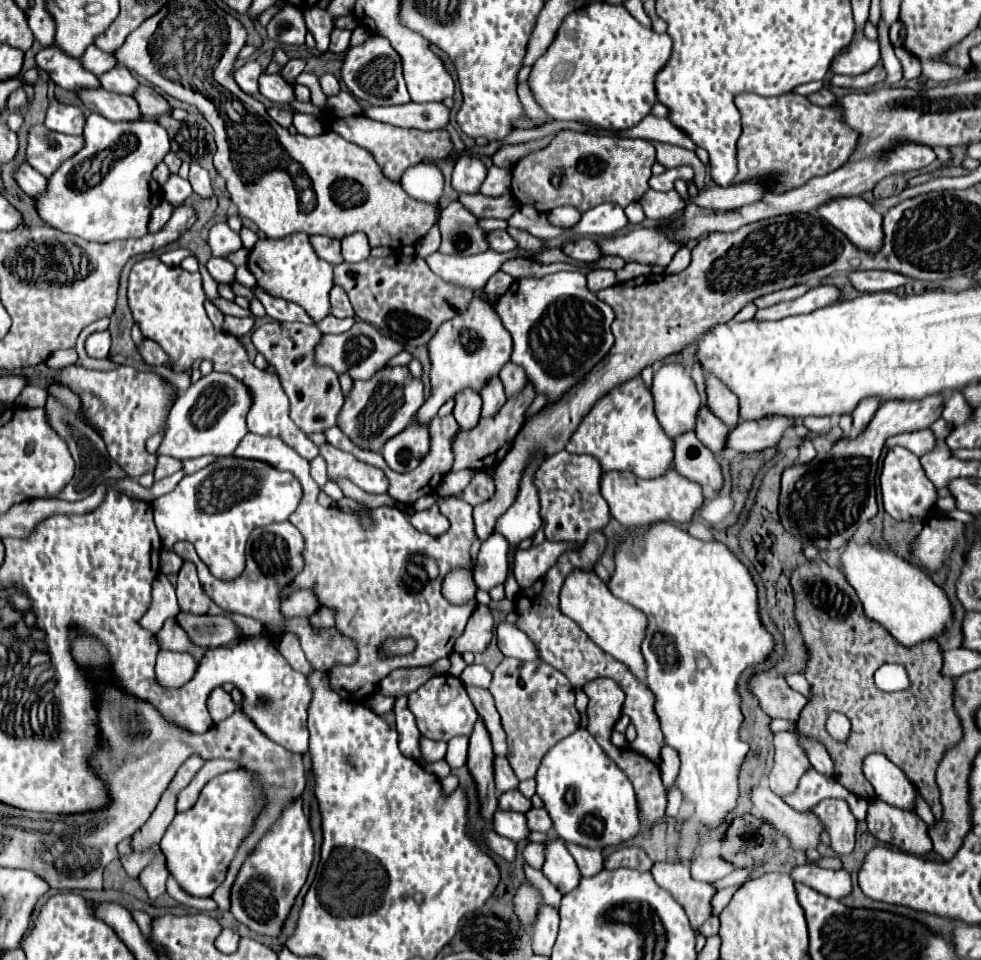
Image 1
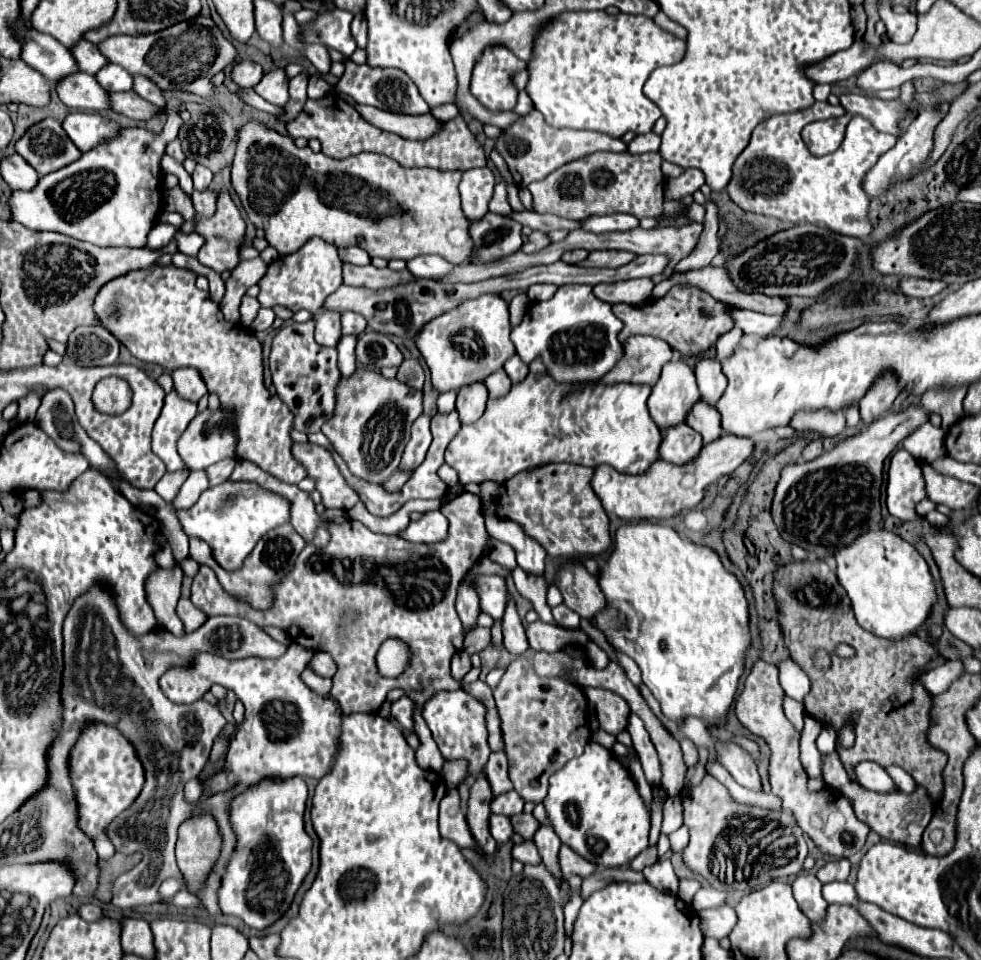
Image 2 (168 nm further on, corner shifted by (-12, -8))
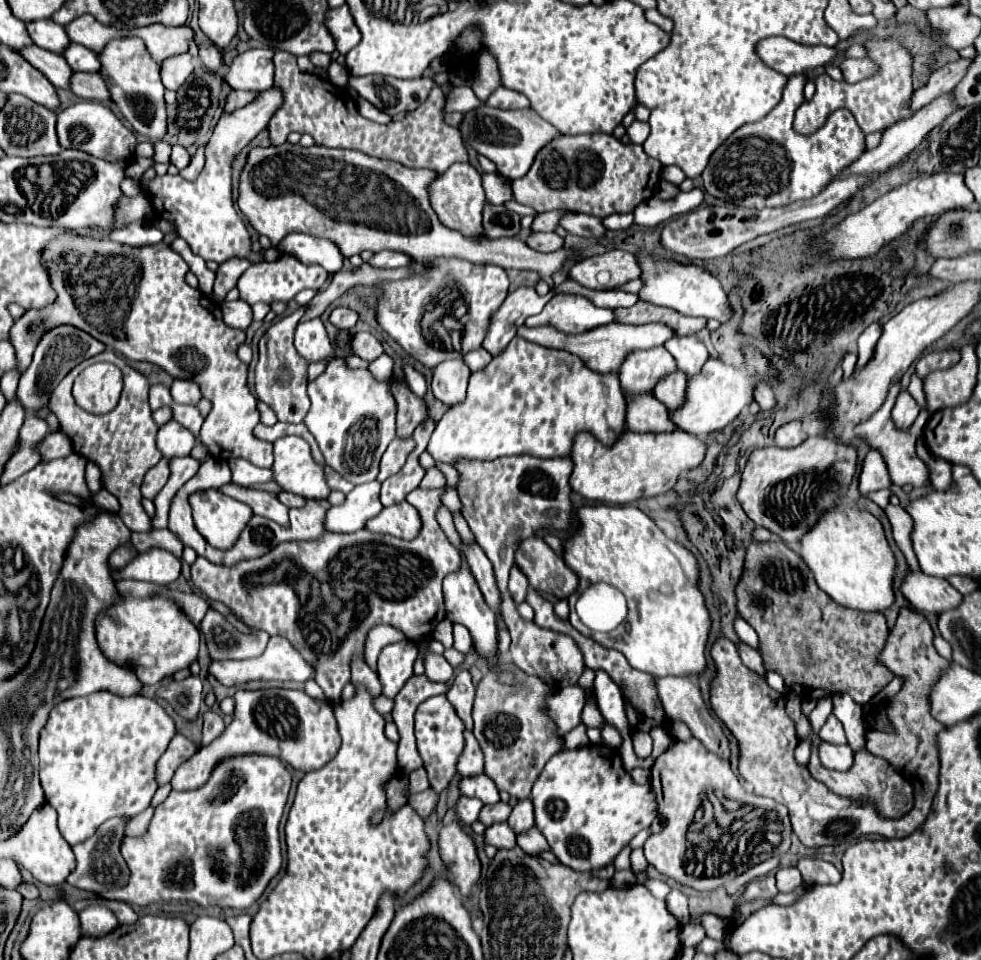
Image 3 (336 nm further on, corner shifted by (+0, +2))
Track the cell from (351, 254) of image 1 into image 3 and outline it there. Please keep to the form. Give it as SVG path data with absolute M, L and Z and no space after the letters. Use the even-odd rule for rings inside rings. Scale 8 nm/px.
M291 234L283 238L277 248L287 256L297 256L301 264L319 264L327 272L337 272L343 266L343 256L339 248L325 238L313 238L309 234Z

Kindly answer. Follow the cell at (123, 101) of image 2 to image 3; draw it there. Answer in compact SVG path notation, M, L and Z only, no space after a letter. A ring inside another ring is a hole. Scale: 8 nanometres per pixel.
M75 72L75 76L71 76L71 92L85 100L101 100L101 102L109 100L109 90L105 86L105 80L101 78L101 74L95 72L93 74Z

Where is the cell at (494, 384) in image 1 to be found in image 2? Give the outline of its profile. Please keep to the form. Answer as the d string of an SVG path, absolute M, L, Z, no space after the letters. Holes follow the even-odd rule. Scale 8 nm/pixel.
M497 370L485 378L485 386L489 390L489 398L501 398L511 388L511 380L507 378L505 370Z

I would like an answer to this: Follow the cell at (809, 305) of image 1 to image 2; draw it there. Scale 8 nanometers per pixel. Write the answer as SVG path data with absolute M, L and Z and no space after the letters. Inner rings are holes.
M733 310L733 318L737 328L741 328L743 332L757 334L761 338L767 338L771 332L775 332L785 320L785 316L769 316L751 310Z

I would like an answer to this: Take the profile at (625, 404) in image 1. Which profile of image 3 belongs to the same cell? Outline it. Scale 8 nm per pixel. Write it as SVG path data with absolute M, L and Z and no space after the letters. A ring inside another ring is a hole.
M515 336L507 348L503 348L503 352L499 352L499 356L493 356L493 360L487 364L487 368L481 368L479 372L473 372L471 378L469 378L469 388L467 388L467 396L463 402L451 406L443 418L439 420L433 436L431 436L431 442L427 446L427 452L435 458L435 460L441 460L441 462L447 462L447 464L453 464L455 460L459 458L469 458L469 460L495 460L495 458L501 458L501 456L515 456L515 454L533 454L533 456L539 456L539 458L557 458L557 456L569 456L571 452L571 444L573 444L573 438L575 434L587 430L591 432L597 440L601 440L603 444L613 444L617 440L617 436L625 430L625 394L619 386L619 380L617 380L617 374L599 374L599 372L593 372L591 368L587 368L583 364L583 360L579 360L579 356L571 354L571 352L565 352L565 350L553 350L553 348L543 348L535 342L529 342L529 340L523 340L521 336Z

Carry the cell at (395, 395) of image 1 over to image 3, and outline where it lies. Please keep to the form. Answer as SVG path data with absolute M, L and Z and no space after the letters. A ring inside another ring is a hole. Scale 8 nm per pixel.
M335 358L325 372L307 386L311 410L305 426L315 436L327 464L353 484L377 478L379 460L395 438L395 400L387 382L377 382L367 368L349 370L343 358Z

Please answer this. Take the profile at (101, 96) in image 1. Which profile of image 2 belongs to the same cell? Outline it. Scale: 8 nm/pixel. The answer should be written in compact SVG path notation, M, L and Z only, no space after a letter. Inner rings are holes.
M77 72L73 76L67 76L59 86L55 88L61 102L69 108L77 110L93 110L93 112L107 112L111 110L111 98L107 90L99 86L95 76Z

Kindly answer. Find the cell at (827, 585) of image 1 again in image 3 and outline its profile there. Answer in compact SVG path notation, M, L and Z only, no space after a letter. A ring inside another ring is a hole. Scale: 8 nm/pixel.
M783 540L747 546L743 576L735 586L735 596L737 612L759 636L763 666L767 672L781 674L789 690L809 688L813 700L845 692L857 702L869 702L893 680L891 672L877 662L889 634L885 616L881 612L855 612L835 604L819 590L805 562ZM803 650L809 652L811 664L803 662Z

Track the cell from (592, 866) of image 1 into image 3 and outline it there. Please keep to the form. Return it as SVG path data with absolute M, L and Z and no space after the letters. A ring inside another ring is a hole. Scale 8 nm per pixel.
M529 828L527 832L517 834L517 846L523 848L527 854L539 854L541 850L549 850L545 836L537 828Z

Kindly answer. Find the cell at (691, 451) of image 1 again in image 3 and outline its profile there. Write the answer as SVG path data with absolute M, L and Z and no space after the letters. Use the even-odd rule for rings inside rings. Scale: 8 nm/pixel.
M625 392L627 396L627 428L633 432L673 432L675 424L669 420L667 406L655 400L653 394L631 394Z

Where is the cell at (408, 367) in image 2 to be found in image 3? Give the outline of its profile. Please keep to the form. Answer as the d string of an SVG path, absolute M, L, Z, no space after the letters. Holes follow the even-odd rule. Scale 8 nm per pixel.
M383 354L369 364L369 372L373 374L375 380L385 382L389 376L393 376L393 360L387 354Z

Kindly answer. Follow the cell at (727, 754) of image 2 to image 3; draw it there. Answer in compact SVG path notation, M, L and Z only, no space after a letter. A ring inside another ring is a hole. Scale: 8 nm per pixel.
M665 676L665 678L659 678L657 680L657 690L659 690L659 698L663 702L663 708L667 712L667 716L671 720L683 720L691 734L695 738L699 738L707 750L719 754L721 758L729 758L729 742L719 726L719 722L709 714L703 698L701 698L701 692L699 692L699 686L697 686L697 680L695 676L687 676L687 678L677 678L677 676Z

